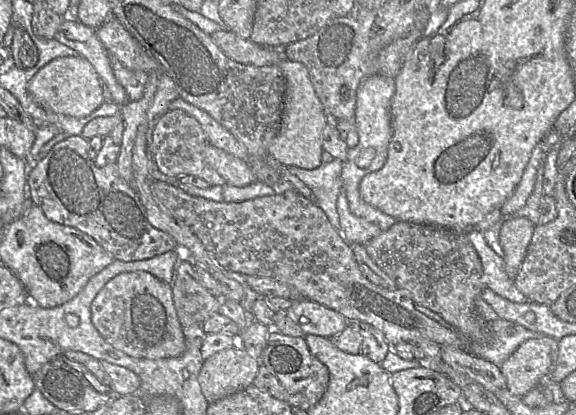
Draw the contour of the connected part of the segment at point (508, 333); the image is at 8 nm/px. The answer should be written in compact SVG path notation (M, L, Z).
M502 318L490 323L493 338L487 342L468 342L466 349L473 355L500 366L526 340L542 339L550 348L551 373L558 357L558 341L540 332L529 330L520 324Z

